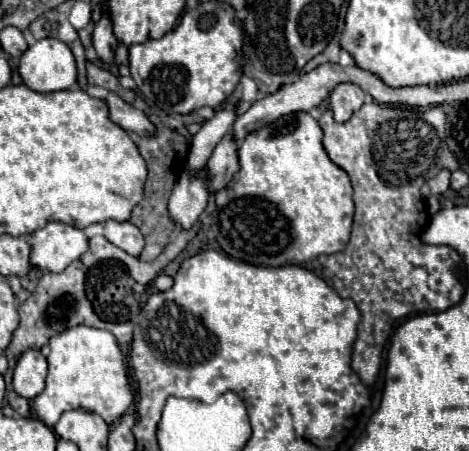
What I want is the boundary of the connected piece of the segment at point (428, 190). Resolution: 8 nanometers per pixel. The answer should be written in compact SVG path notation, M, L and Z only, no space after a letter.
M442 168L432 180L428 180L421 189L423 197L438 196L444 194L448 190L448 184L450 184L450 170Z

